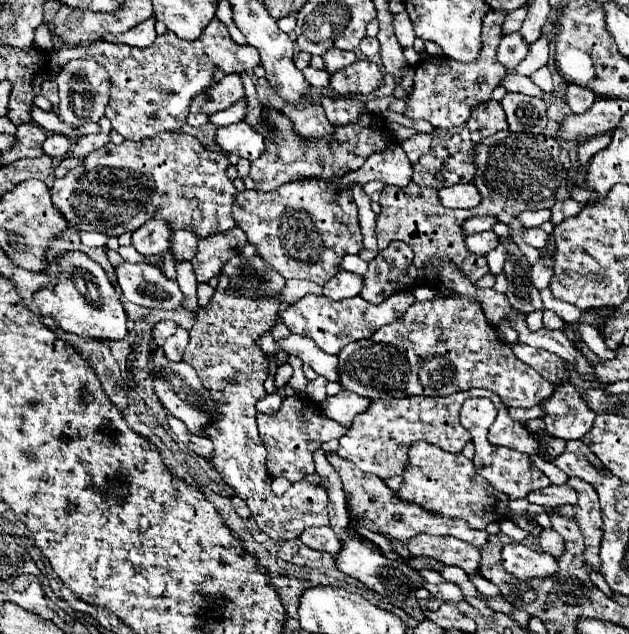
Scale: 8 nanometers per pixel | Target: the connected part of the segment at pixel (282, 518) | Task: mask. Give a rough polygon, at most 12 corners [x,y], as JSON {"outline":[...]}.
{"outline":[[230,279],[198,307],[182,359],[216,403],[210,465],[268,537],[328,525],[328,495],[276,497],[256,403],[268,355]]}

